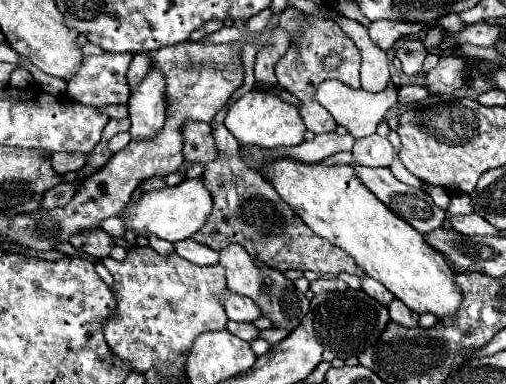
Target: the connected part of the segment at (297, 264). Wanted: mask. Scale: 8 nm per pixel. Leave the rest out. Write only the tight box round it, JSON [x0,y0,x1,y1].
[192,124,364,276]

